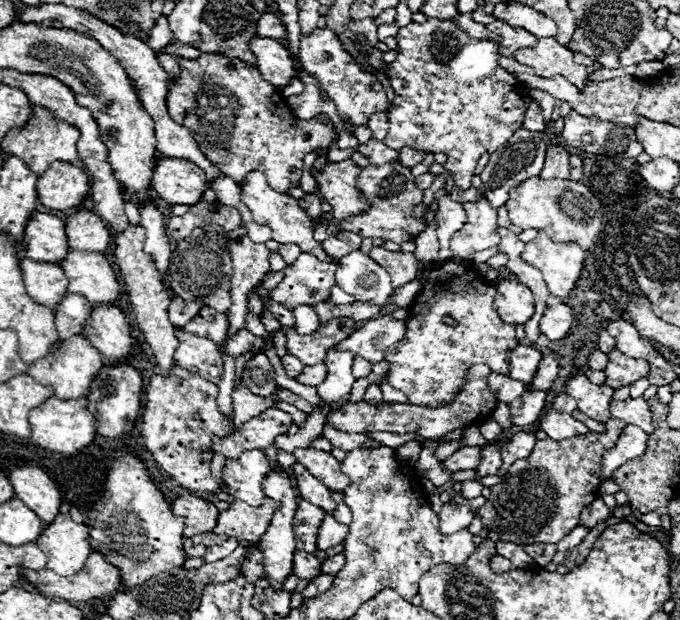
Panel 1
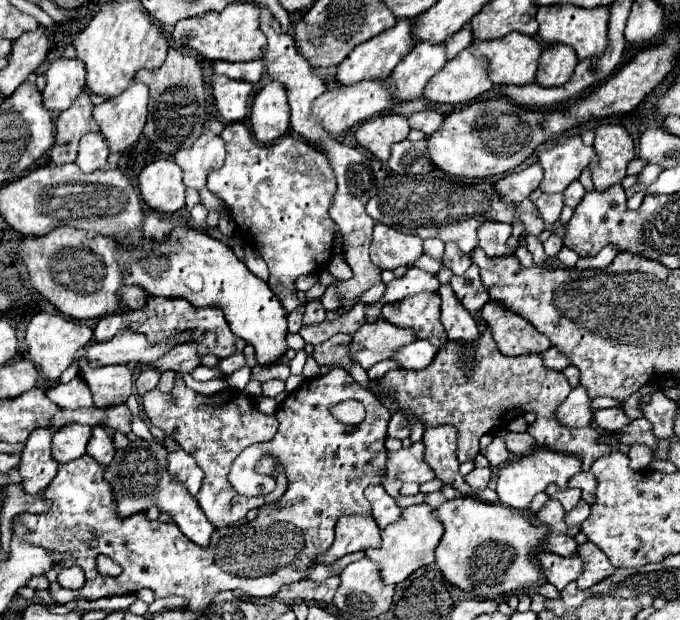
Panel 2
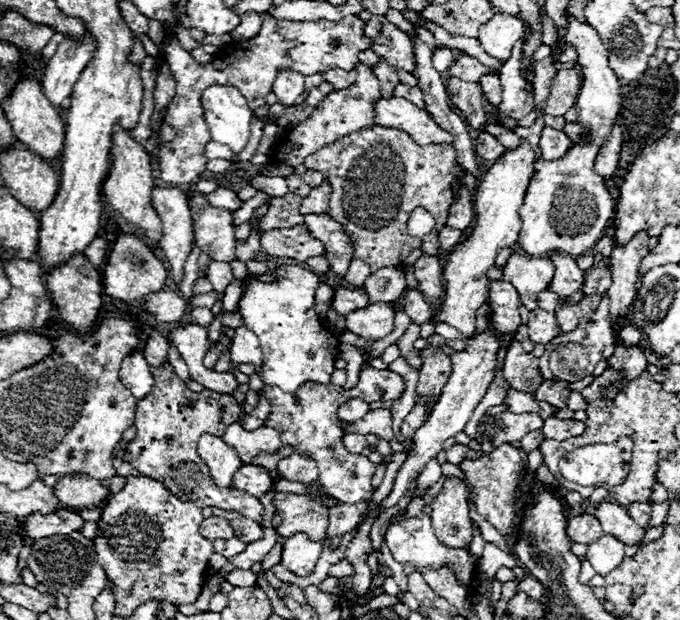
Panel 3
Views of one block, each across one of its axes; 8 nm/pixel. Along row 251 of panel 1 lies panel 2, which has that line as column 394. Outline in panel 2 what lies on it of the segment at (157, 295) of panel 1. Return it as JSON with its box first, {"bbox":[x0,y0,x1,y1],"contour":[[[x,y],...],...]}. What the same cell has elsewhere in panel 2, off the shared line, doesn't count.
{"bbox":[356,114,410,160],"contour":[[[384,114],[362,122],[356,130],[356,140],[378,160],[386,160],[390,156],[390,146],[402,142],[408,136],[408,132],[410,126],[404,116]]]}

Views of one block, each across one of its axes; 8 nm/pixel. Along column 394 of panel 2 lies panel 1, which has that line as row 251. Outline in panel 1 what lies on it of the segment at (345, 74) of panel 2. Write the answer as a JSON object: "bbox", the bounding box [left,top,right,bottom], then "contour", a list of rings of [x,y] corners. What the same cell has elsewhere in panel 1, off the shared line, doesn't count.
{"bbox":[24,212,68,264],"contour":[[[36,212],[24,230],[26,258],[36,262],[58,264],[68,250],[64,222],[58,216]]]}

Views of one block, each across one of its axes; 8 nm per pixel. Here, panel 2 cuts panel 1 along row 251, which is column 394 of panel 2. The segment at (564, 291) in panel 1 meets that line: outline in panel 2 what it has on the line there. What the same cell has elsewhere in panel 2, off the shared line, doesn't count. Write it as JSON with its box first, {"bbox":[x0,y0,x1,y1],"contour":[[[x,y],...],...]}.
{"bbox":[366,504,444,584],"contour":[[[418,504],[408,506],[402,512],[402,520],[398,524],[390,524],[382,530],[382,544],[380,548],[366,548],[366,556],[378,562],[380,576],[386,584],[398,584],[404,582],[414,570],[420,566],[434,562],[434,548],[438,546],[444,526],[434,516],[434,508],[430,504]]]}

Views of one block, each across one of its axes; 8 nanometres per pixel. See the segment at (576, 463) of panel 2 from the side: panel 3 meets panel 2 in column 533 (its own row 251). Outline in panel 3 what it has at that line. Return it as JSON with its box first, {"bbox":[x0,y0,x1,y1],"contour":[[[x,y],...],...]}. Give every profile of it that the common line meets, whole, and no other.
{"bbox":[436,138,536,338],"contour":[[[522,138],[522,144],[514,150],[506,150],[496,164],[484,172],[484,176],[478,182],[478,188],[474,192],[474,228],[472,234],[462,242],[462,246],[456,246],[448,256],[444,264],[444,304],[436,312],[436,322],[446,322],[460,330],[466,338],[474,336],[476,318],[474,312],[486,302],[488,298],[488,276],[486,272],[494,266],[496,254],[502,248],[512,248],[518,240],[518,232],[522,226],[522,218],[518,214],[520,206],[524,204],[526,188],[530,184],[530,178],[534,174],[536,154],[532,146]]]}

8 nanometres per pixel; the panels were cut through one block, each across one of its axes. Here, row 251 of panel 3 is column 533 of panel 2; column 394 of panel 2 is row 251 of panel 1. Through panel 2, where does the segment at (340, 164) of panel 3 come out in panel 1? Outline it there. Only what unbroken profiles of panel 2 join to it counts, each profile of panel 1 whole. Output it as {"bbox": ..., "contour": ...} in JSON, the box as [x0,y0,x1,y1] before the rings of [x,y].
{"bbox":[370,246,418,288],"contour":[[[372,246],[370,258],[374,258],[374,262],[378,262],[390,274],[394,288],[398,288],[398,286],[416,278],[418,260],[414,258],[412,252],[402,252],[402,250],[390,252],[382,246]]]}

